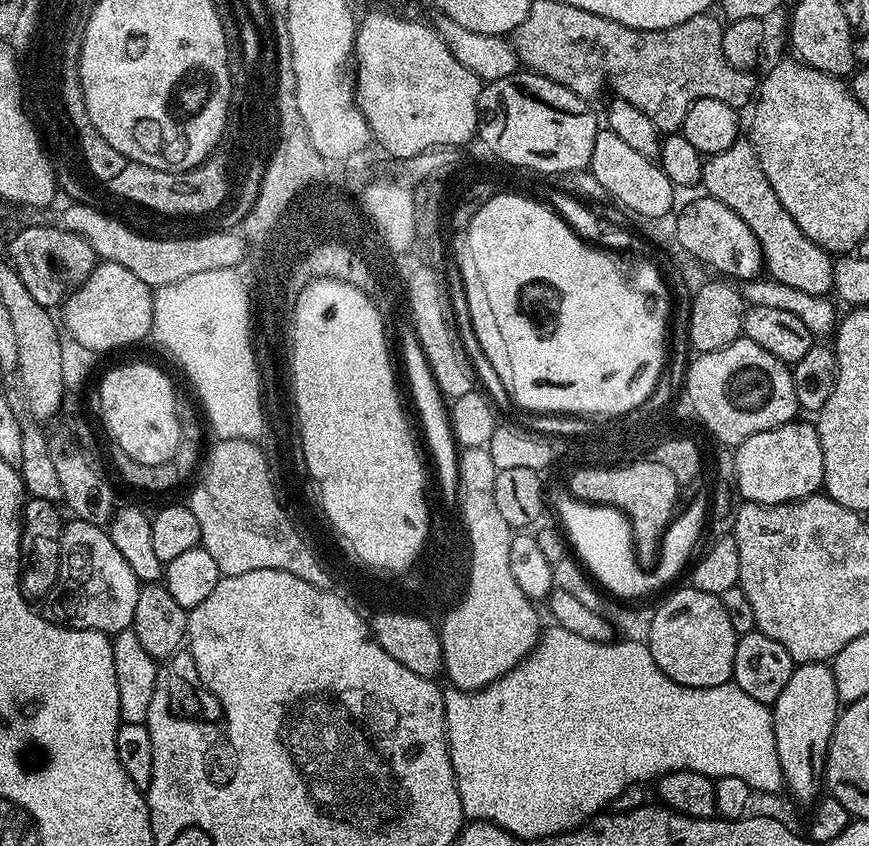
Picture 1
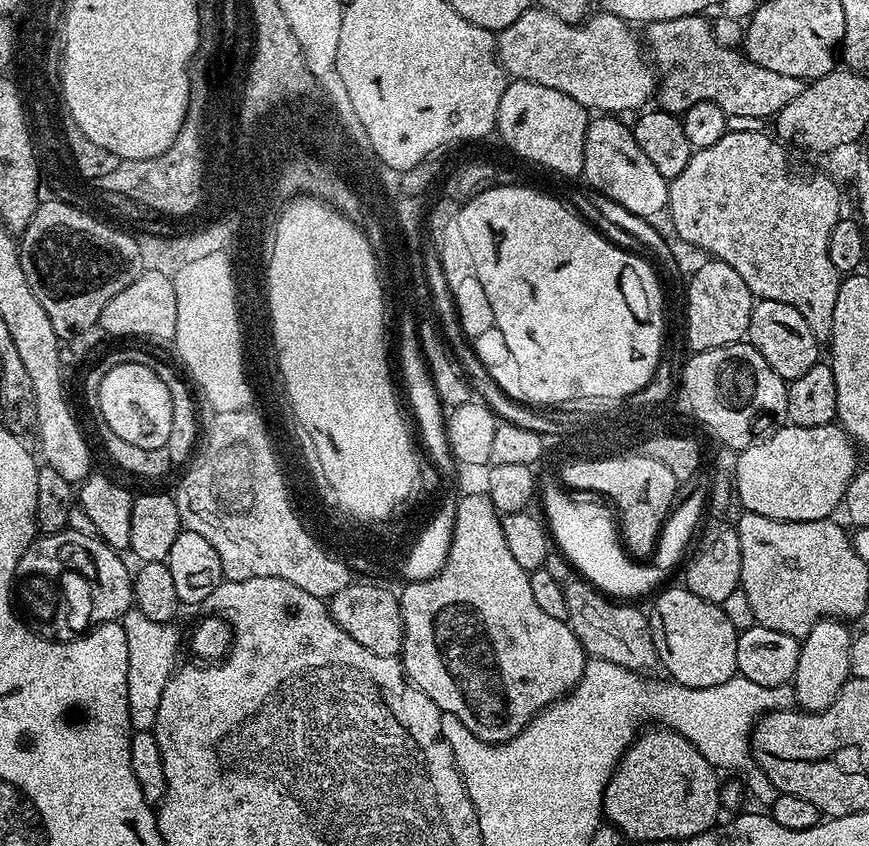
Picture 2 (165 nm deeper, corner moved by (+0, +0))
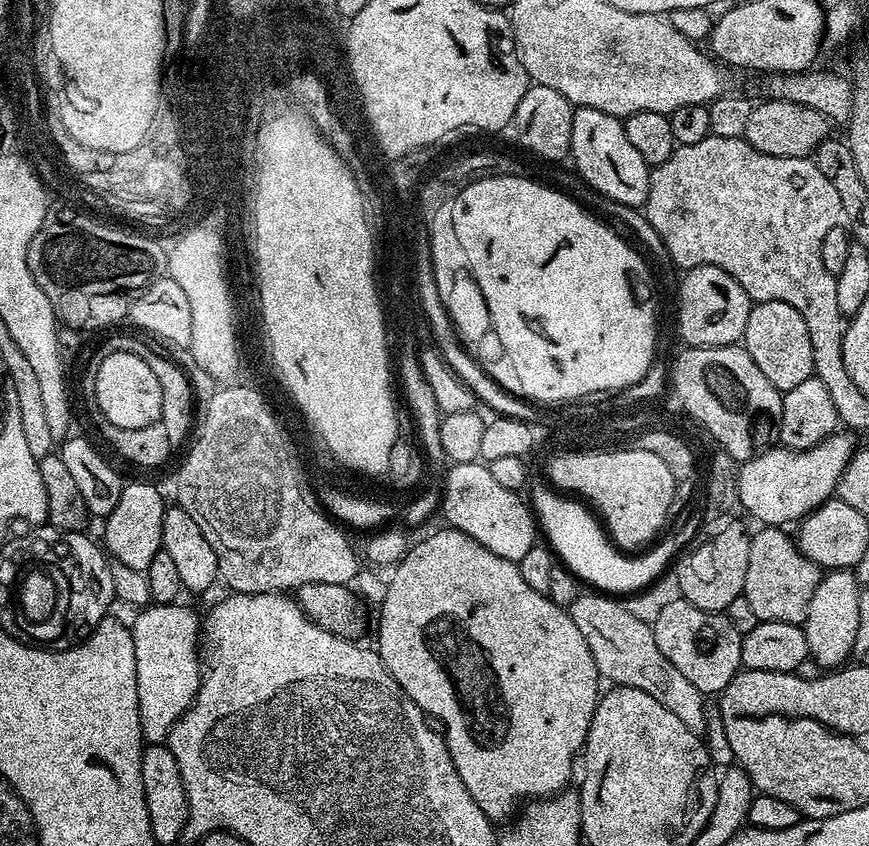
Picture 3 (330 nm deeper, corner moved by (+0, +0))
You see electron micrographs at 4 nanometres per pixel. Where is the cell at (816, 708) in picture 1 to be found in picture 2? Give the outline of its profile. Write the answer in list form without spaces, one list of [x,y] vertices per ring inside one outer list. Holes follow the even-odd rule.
[[[822,618],[808,632],[808,635],[800,640],[800,653],[798,654],[798,666],[796,675],[792,677],[791,687],[796,687],[796,700],[805,712],[821,712],[838,698],[842,686],[852,676],[850,670],[850,646],[853,633],[843,619]]]

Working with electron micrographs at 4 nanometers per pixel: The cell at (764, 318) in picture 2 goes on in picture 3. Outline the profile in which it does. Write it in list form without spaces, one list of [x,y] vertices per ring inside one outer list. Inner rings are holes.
[[[756,302],[750,310],[750,318],[746,318],[746,330],[742,337],[742,346],[758,362],[758,370],[770,378],[772,385],[781,394],[794,390],[794,386],[813,379],[814,350],[810,342],[810,330],[794,310],[794,306],[786,306],[786,302]]]

